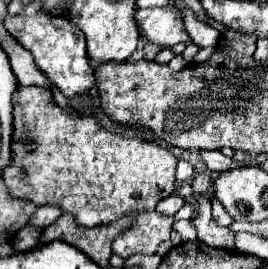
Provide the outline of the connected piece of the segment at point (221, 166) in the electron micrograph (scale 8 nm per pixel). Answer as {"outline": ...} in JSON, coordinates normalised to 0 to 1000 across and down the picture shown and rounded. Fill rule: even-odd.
{"outline":[[[746,558],[746,602],[761,602],[761,617],[776,617],[776,632],[799,632],[799,639],[836,639],[881,617],[918,617],[918,610],[881,610],[866,587],[836,580],[821,558],[799,558],[799,565]]]}

